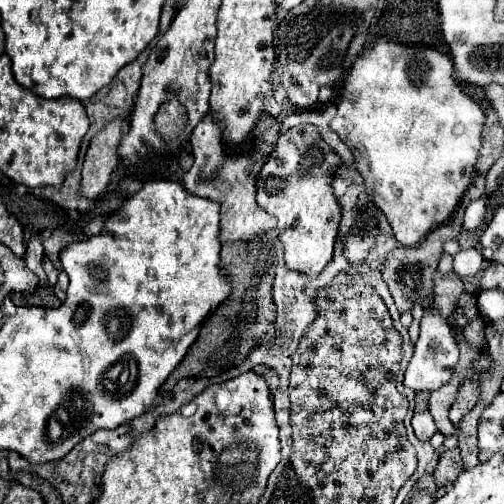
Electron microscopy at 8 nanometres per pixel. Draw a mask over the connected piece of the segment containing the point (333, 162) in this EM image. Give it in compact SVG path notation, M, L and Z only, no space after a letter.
M302 124L284 132L256 180L256 204L278 220L276 230L284 246L286 268L316 278L332 260L340 222L340 208L330 182L340 158L320 138L316 126Z

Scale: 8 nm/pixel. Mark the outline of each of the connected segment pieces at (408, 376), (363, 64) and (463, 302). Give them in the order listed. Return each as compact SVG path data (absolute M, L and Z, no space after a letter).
M426 310L420 322L420 338L414 346L412 360L404 372L404 386L414 392L434 392L444 386L458 362L458 344L452 338L452 328L438 312Z
M378 38L376 44L372 46L372 50L360 54L354 60L354 66L350 68L346 80L344 80L344 88L342 88L342 98L338 104L338 114L334 116L334 120L330 122L330 128L340 136L340 140L352 150L358 170L364 178L364 186L368 196L374 200L374 204L384 212L384 216L388 218L392 230L394 230L394 238L402 244L402 246L418 246L434 228L438 228L442 222L448 222L454 216L454 210L458 208L464 192L468 190L470 182L474 180L474 164L478 160L478 152L480 152L480 138L482 138L482 126L484 126L484 112L482 108L466 94L462 92L460 84L452 78L452 60L434 50L434 48L410 48L410 46L402 46L396 42L390 42L386 38Z
M464 292L458 301L458 305L463 309L464 314L468 318L468 323L478 317L479 312L477 309L477 298L475 295Z

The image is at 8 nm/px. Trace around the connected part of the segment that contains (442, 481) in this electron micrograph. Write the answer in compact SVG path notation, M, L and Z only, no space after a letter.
M452 448L442 452L438 466L434 470L434 480L438 486L448 486L458 478L458 472L462 472L462 458L460 448Z

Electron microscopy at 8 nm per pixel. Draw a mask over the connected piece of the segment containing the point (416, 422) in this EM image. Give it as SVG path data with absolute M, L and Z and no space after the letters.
M430 412L414 414L412 426L414 426L414 432L416 432L418 440L422 440L422 442L430 440L430 438L438 432L438 430L436 430L436 424L434 424L434 420L432 420L432 416L430 416Z

